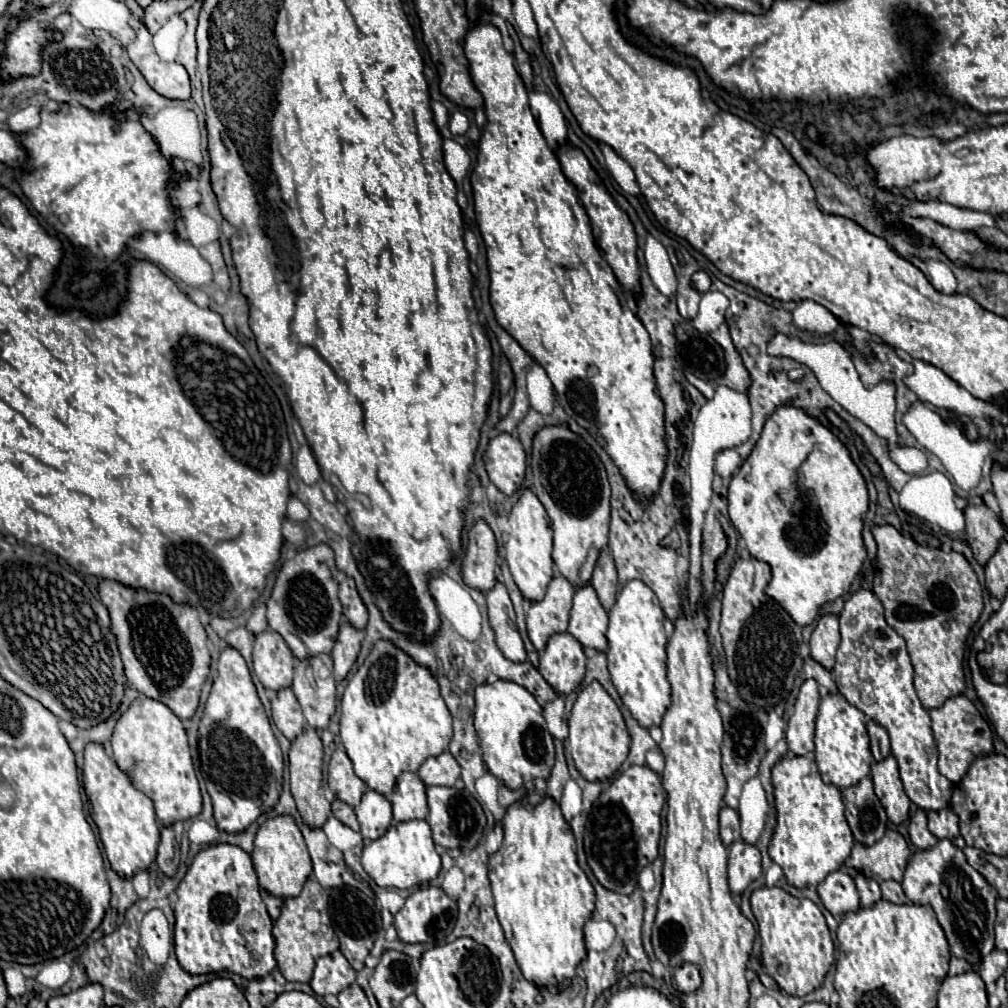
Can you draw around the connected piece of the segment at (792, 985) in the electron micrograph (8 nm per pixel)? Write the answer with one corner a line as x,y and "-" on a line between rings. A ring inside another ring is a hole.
763,886
751,894
751,908
759,926
761,962
767,974
791,996
805,996
819,988
835,954
825,916
817,904
809,898
795,898
777,886

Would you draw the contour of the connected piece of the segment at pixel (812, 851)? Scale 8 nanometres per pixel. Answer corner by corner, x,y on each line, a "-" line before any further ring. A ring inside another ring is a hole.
783,756
779,762
775,762
775,766
771,768
771,784
773,784
773,794
775,794
775,832
773,838
769,842
769,856
773,862
777,862
783,872
785,878
789,880
789,884
803,888
807,884
815,886
819,884
829,872
839,870
845,862
845,858
851,852
853,846
853,834
849,832
849,826
845,824
845,816
843,816
843,800
841,800
841,792
837,786
833,784
825,784
821,780
821,774
817,770
815,760
807,758
807,756

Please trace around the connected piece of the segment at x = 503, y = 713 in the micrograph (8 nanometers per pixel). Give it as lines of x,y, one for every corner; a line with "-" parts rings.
495,680
475,688
475,730
483,748
483,760
491,774
509,788
521,788
535,778
547,778
555,760
553,736
547,730
543,708
535,696
511,682

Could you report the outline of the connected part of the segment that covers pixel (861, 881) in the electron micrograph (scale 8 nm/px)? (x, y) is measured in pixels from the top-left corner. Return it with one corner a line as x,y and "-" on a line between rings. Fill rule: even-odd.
857,874
855,876
855,884
857,884
857,890
859,890
861,906
873,906
881,898
879,884
873,878
867,878
863,874

